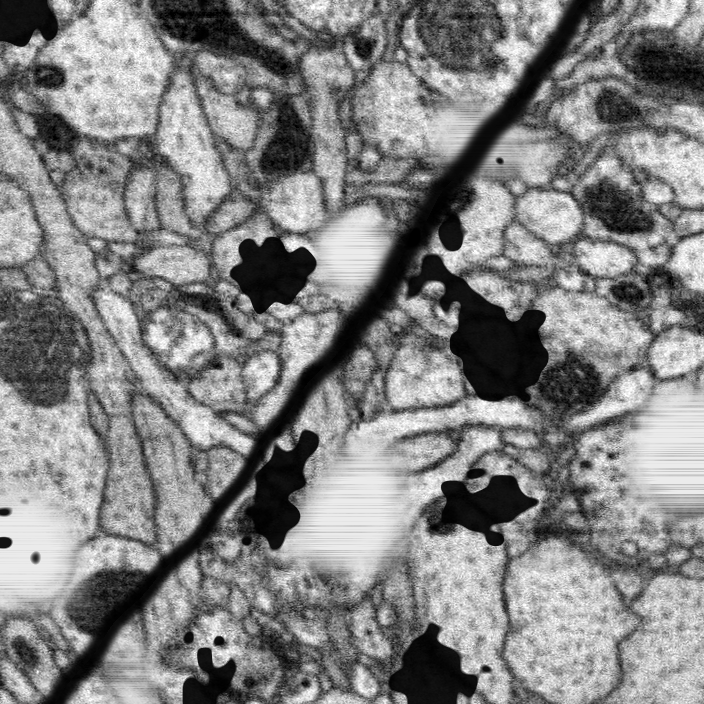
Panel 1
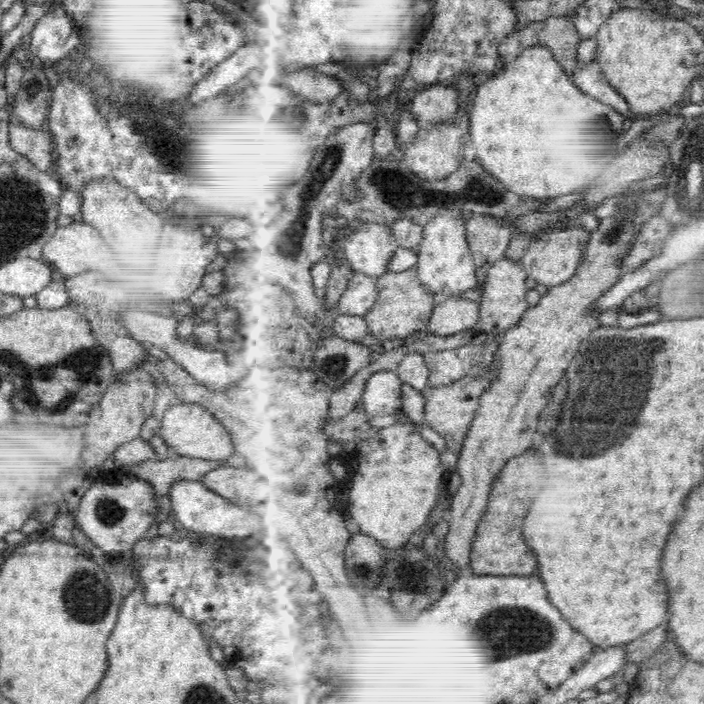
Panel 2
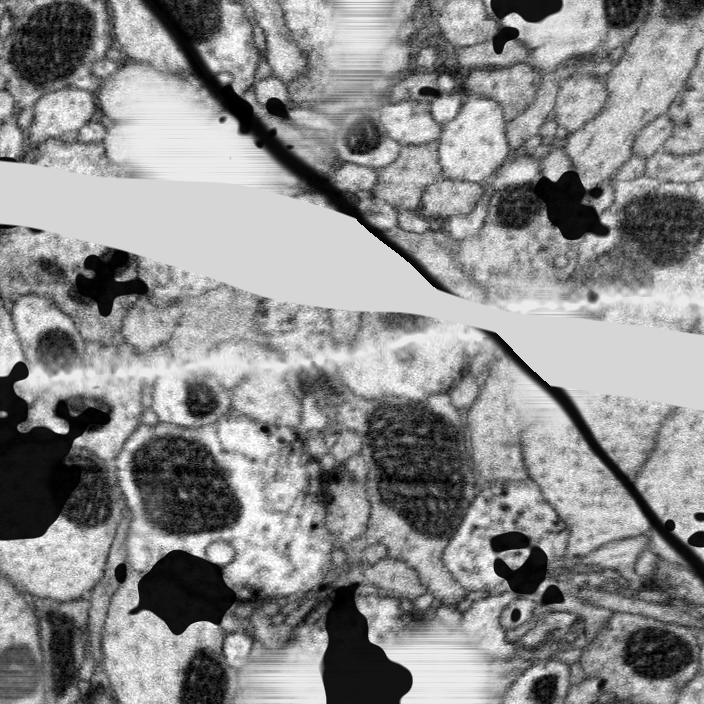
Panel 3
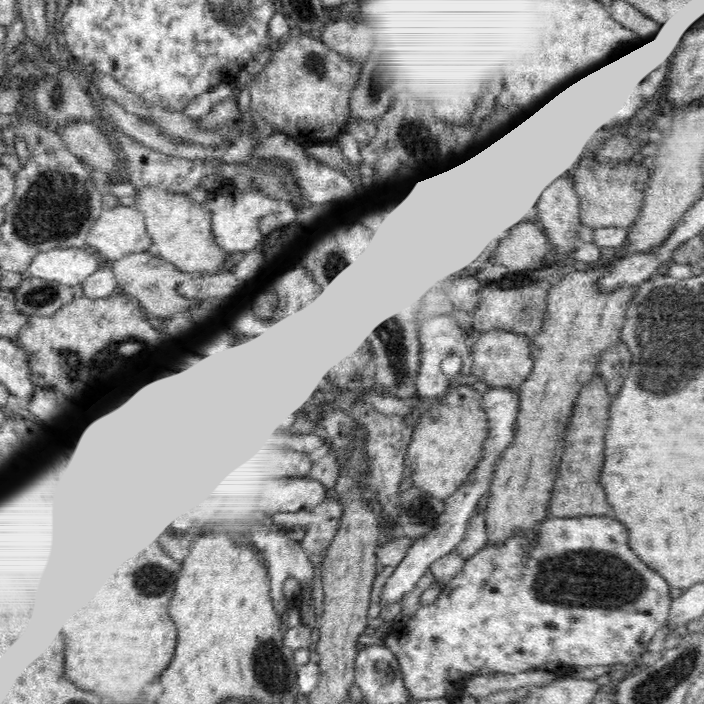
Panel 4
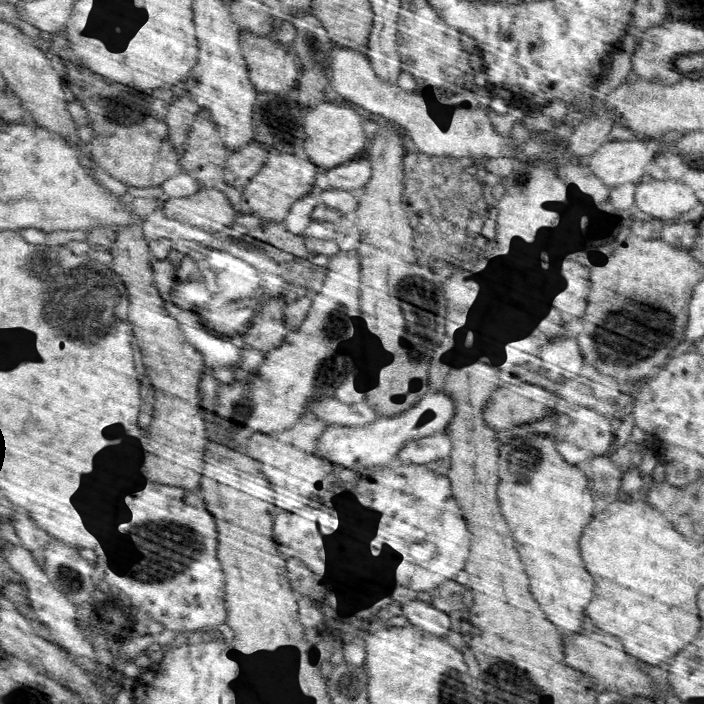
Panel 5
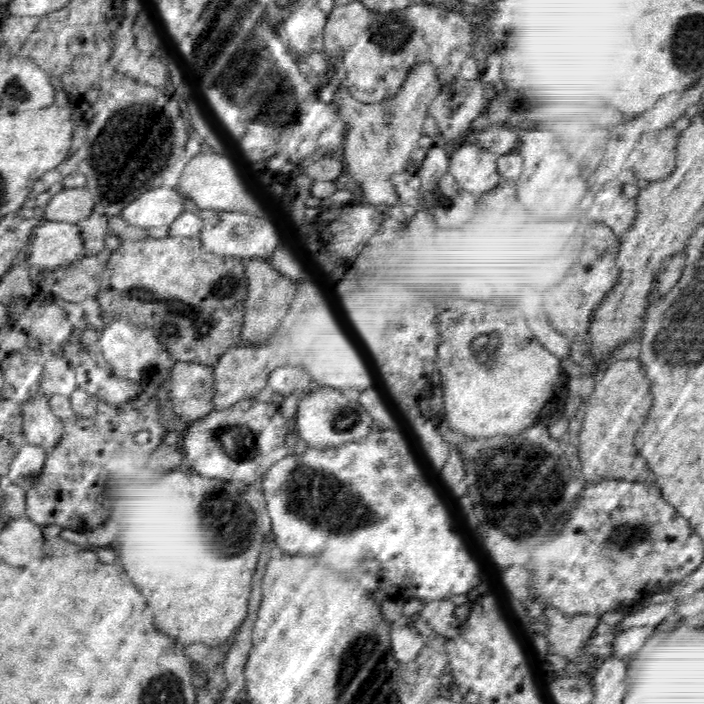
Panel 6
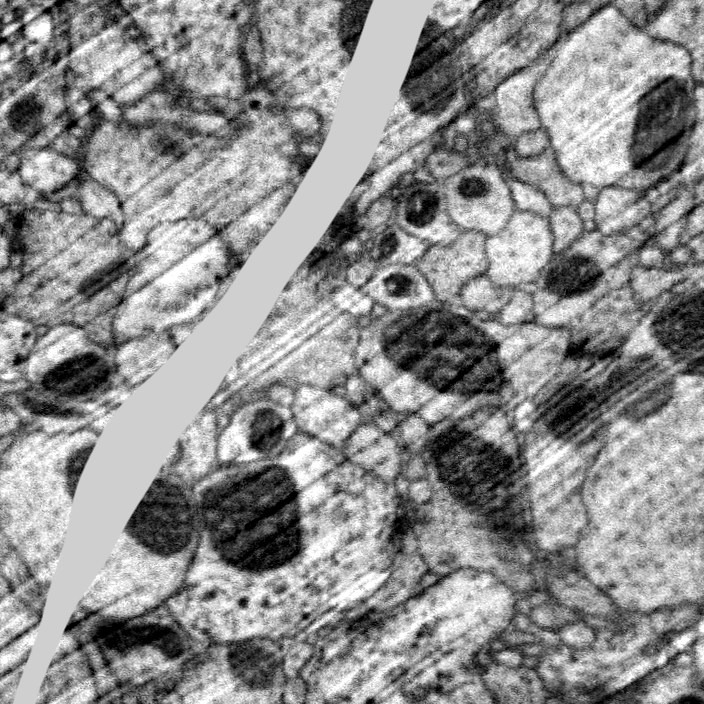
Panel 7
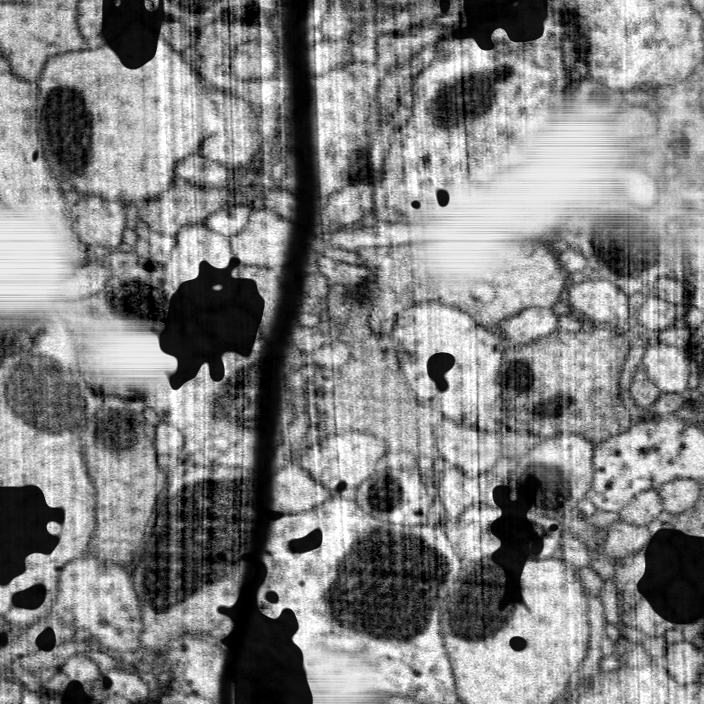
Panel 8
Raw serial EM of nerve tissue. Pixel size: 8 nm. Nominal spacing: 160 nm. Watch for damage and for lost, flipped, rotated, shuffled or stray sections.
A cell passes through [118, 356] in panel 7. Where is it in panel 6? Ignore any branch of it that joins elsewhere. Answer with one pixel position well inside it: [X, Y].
[268, 299]

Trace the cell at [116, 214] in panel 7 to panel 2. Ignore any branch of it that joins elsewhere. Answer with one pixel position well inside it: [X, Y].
[215, 369]

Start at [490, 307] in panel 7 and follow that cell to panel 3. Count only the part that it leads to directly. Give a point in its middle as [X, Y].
[444, 198]

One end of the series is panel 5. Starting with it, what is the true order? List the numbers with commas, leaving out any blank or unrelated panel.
5, 1, 4, 2, 6, 3, 8, 7

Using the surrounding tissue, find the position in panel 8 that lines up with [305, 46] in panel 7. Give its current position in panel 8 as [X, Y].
[348, 124]

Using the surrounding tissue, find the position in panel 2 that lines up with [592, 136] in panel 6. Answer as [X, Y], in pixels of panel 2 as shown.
[489, 231]

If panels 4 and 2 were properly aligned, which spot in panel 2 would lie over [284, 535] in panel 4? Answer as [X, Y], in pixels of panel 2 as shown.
[222, 568]

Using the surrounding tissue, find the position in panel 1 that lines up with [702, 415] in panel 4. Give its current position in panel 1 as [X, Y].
[11, 428]

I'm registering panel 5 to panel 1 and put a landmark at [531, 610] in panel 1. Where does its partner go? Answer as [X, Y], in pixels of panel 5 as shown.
[613, 553]

